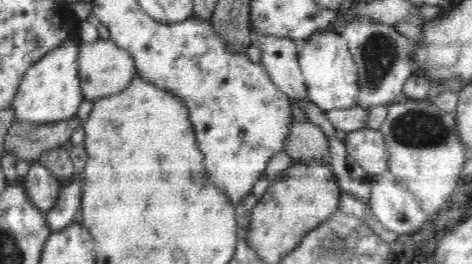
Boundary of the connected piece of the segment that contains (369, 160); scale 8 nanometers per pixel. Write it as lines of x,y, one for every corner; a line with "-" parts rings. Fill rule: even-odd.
370,128
346,133
345,146
351,161
356,160
373,179
389,169
389,155
383,133

